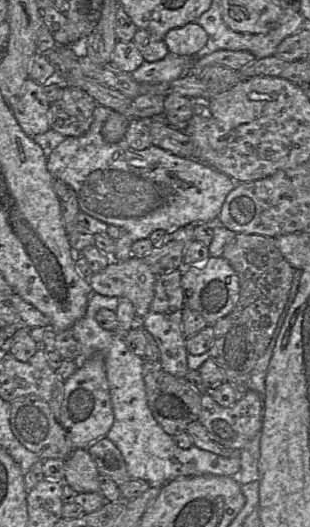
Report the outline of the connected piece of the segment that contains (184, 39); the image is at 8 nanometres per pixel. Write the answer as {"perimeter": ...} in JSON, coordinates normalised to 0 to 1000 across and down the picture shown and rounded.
{"perimeter":[[[632,42],[548,55],[529,70],[548,101],[603,108],[648,104],[668,76],[668,61]]]}

